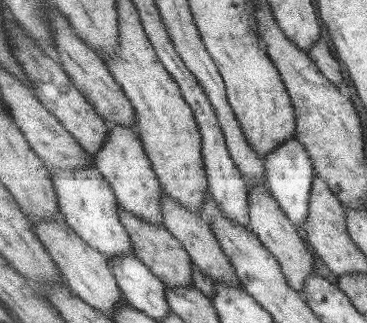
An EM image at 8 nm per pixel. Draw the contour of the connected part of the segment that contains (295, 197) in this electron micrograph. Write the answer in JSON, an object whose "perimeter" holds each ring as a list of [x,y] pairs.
{"perimeter":[[[292,136],[281,146],[271,150],[263,159],[266,186],[269,188],[271,196],[279,202],[281,210],[289,218],[291,224],[302,229],[305,220],[307,220],[307,214],[309,214],[309,198],[311,198],[313,179],[316,176],[307,149],[296,137]]]}

